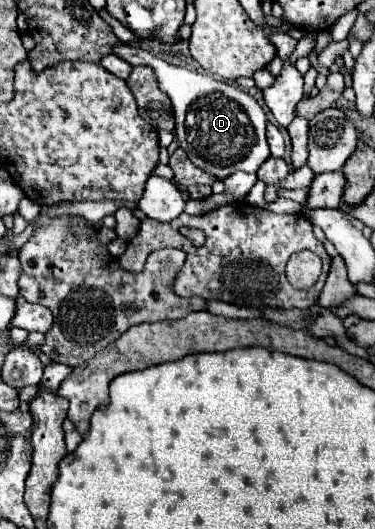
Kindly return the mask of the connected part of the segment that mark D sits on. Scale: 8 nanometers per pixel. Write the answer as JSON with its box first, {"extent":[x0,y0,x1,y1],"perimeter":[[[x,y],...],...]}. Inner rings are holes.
{"extent":[114,42,270,180],"perimeter":[[[120,42],[118,46],[114,46],[114,50],[122,60],[130,62],[132,66],[150,66],[154,68],[154,72],[158,74],[158,82],[160,82],[160,90],[164,94],[168,94],[168,98],[172,100],[174,106],[174,116],[176,116],[176,136],[180,146],[186,150],[188,158],[202,170],[214,174],[218,180],[224,180],[226,176],[234,174],[236,170],[242,172],[256,172],[262,162],[270,156],[268,152],[268,142],[266,142],[266,114],[262,110],[262,106],[242,88],[234,86],[234,84],[226,84],[220,80],[214,80],[208,74],[198,74],[198,72],[190,72],[186,68],[168,64],[160,58],[156,58],[154,54],[136,48],[136,46],[128,46],[124,42]]]}

